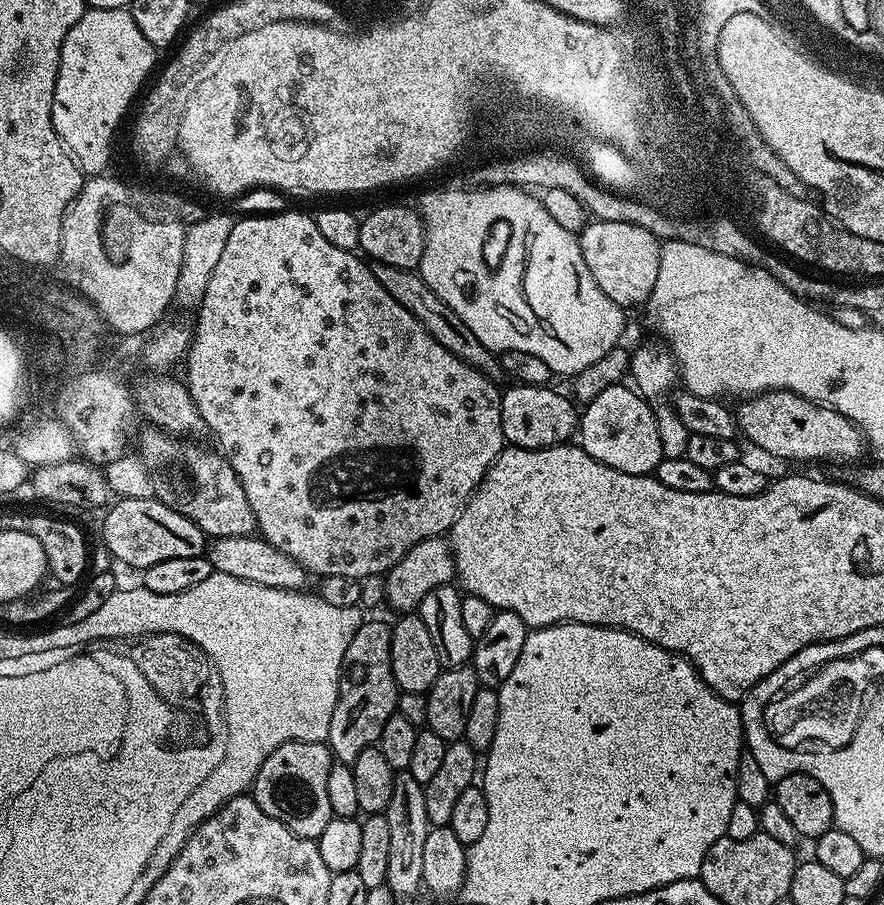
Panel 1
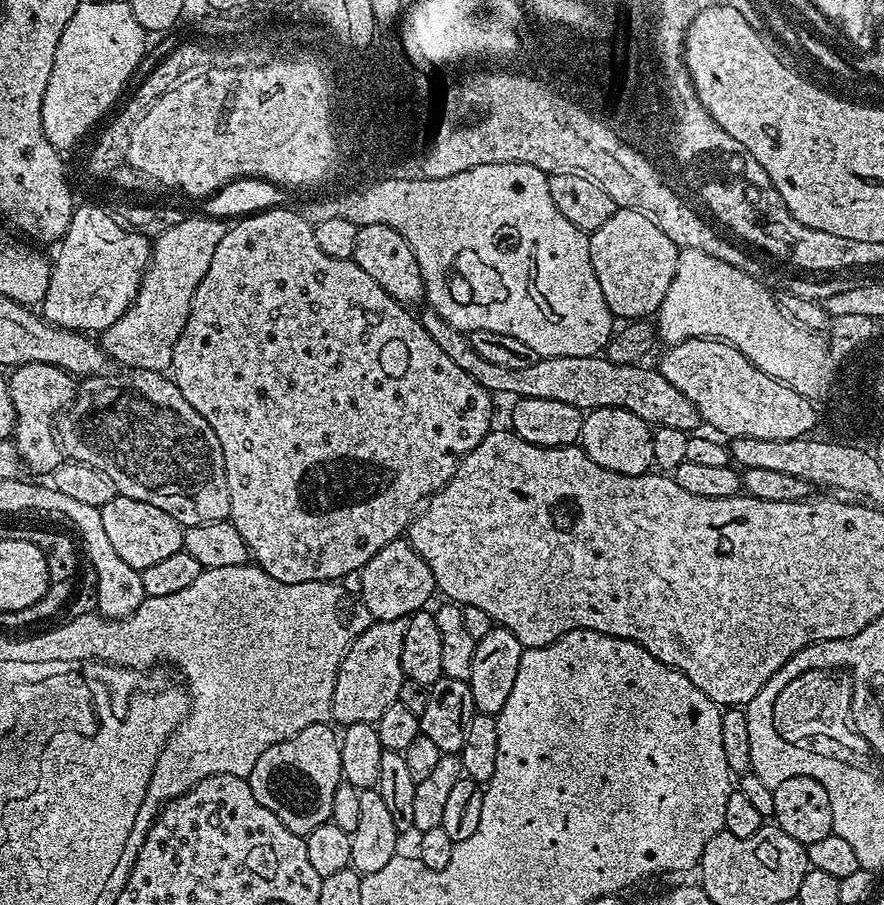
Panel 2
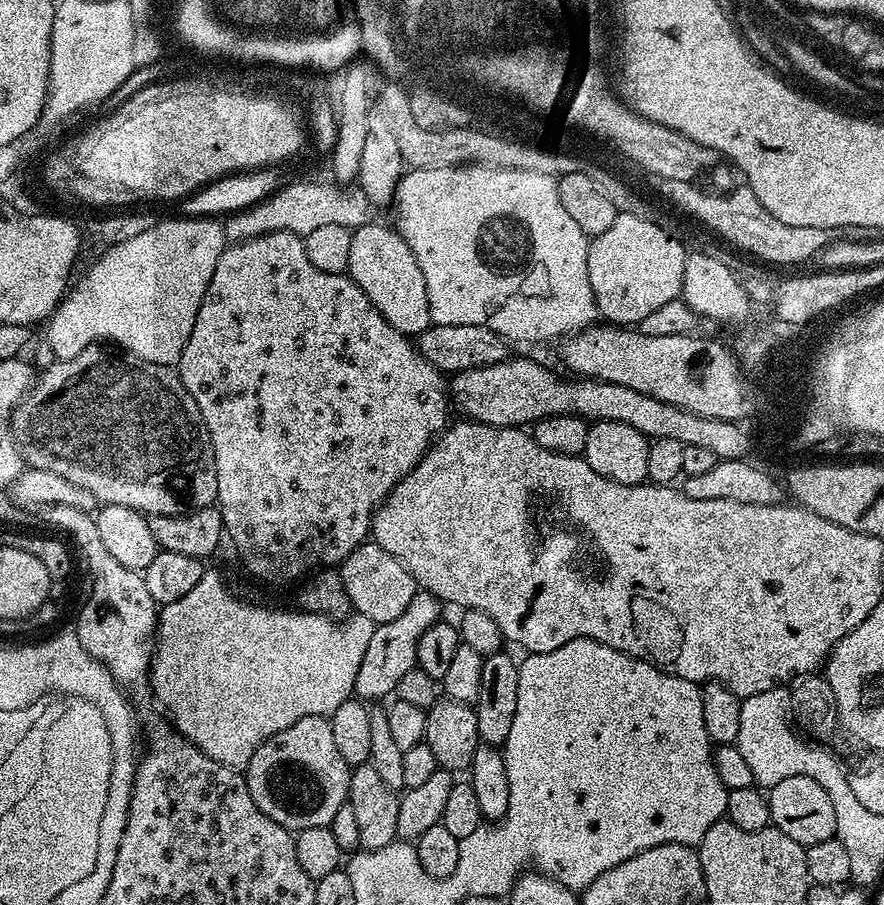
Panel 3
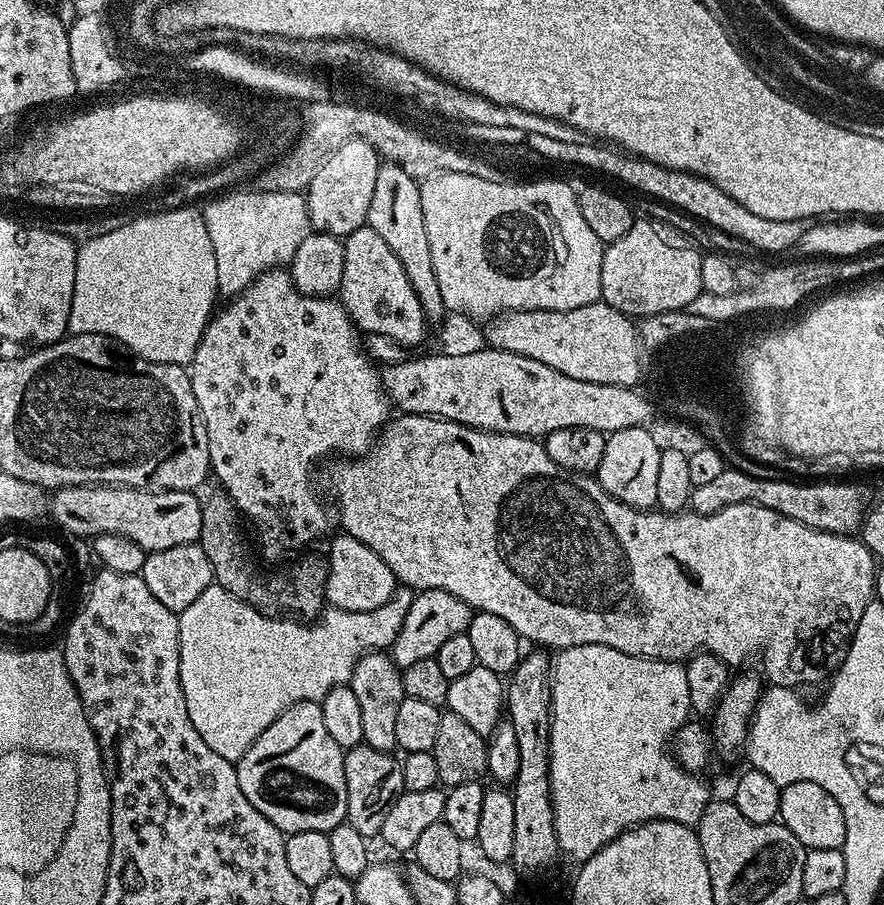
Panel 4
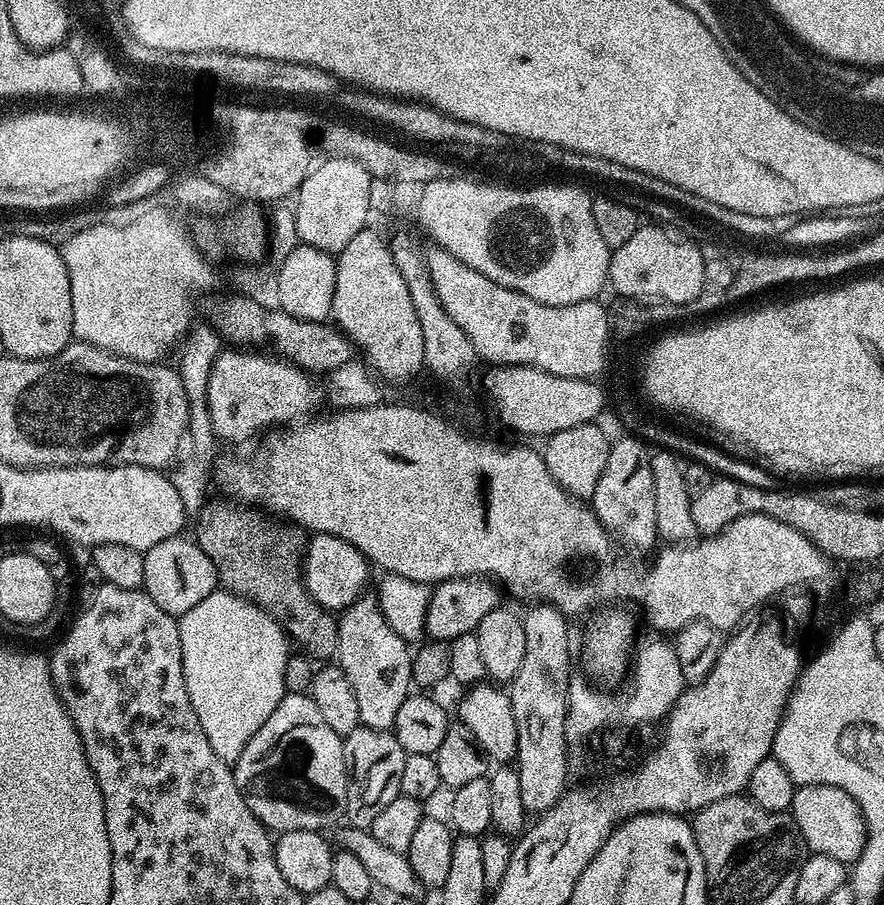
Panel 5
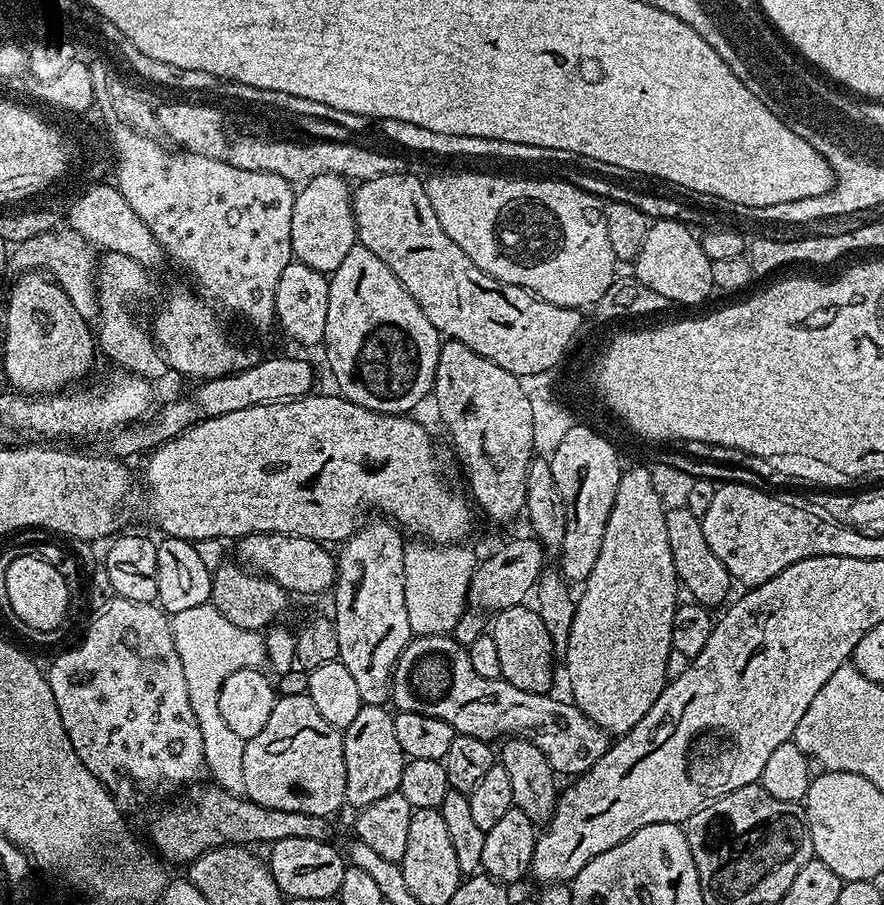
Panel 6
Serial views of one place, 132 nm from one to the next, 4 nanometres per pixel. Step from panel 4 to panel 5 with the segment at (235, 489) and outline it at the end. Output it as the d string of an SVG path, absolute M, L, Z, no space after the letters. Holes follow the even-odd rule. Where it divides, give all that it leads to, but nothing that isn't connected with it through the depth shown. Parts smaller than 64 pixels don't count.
M228 351L232 352L224 352L221 356L219 353L213 359L208 386L210 422L213 437L217 441L233 440L236 444L244 444L254 439L259 432L267 433L277 426L303 421L315 413L312 411L322 396L318 384L312 381L315 379L306 374L303 368L297 368L272 354Z

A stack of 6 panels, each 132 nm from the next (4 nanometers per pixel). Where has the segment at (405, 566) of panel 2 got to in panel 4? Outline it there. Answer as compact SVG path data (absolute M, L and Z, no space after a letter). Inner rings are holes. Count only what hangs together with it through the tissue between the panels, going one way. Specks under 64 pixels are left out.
M347 534L333 535L332 545L326 551L328 577L326 578L325 601L331 607L346 611L377 610L387 600L391 600L398 591L396 575L370 550L370 546L362 546L358 538Z

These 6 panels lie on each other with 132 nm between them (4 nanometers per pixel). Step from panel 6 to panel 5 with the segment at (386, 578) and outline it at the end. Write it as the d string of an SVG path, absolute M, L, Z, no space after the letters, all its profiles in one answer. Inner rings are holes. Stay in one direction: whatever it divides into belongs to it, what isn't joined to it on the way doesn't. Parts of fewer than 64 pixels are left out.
M372 594L361 596L339 613L338 623L338 667L350 678L350 686L354 686L361 725L387 732L394 726L394 718L398 718L398 710L413 687L410 644L391 628Z

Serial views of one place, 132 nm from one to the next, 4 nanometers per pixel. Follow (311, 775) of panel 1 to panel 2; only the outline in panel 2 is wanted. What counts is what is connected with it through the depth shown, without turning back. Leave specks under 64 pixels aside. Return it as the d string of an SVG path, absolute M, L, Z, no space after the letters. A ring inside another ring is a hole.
M331 723L306 726L294 738L286 738L254 762L254 770L247 776L254 798L298 836L305 837L310 830L329 823L334 806L334 790L342 783L340 767L340 736Z

